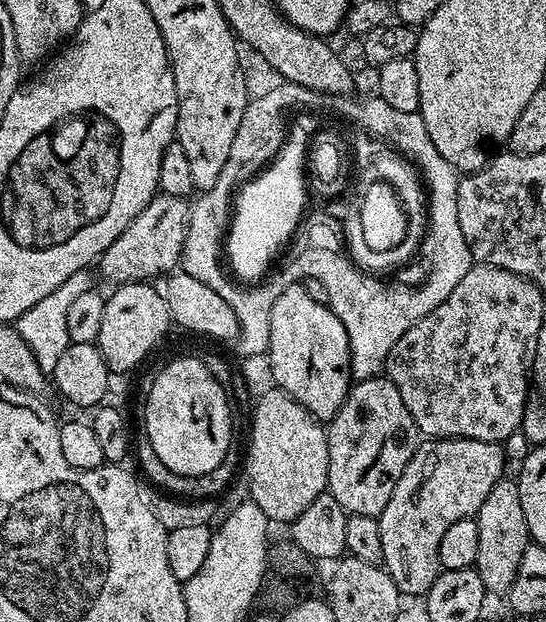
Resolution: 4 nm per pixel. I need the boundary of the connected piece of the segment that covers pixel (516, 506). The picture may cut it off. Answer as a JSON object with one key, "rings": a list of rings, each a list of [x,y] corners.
{"rings":[[[501,479],[486,495],[486,503],[475,515],[478,523],[478,559],[474,568],[486,583],[492,581],[514,582],[518,579],[518,567],[522,564],[522,555],[526,555],[530,538],[526,527],[526,515],[522,515],[522,495],[516,481]]]}

